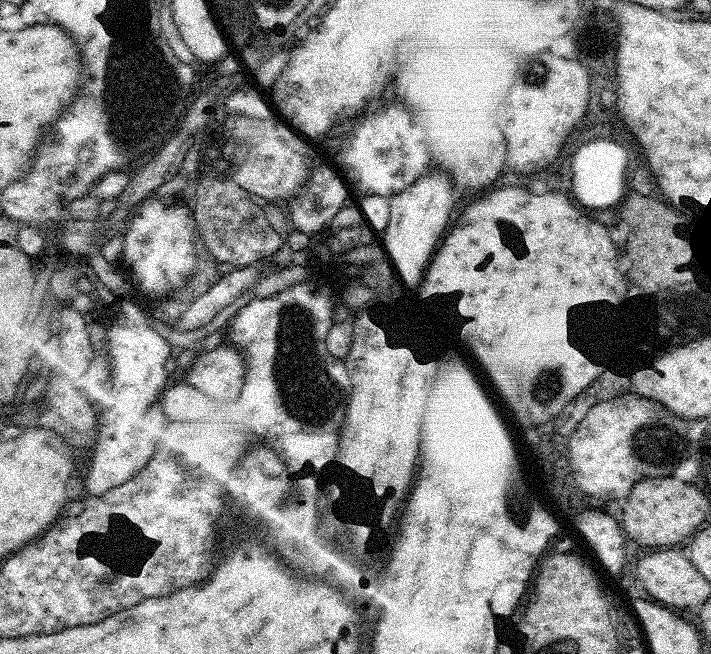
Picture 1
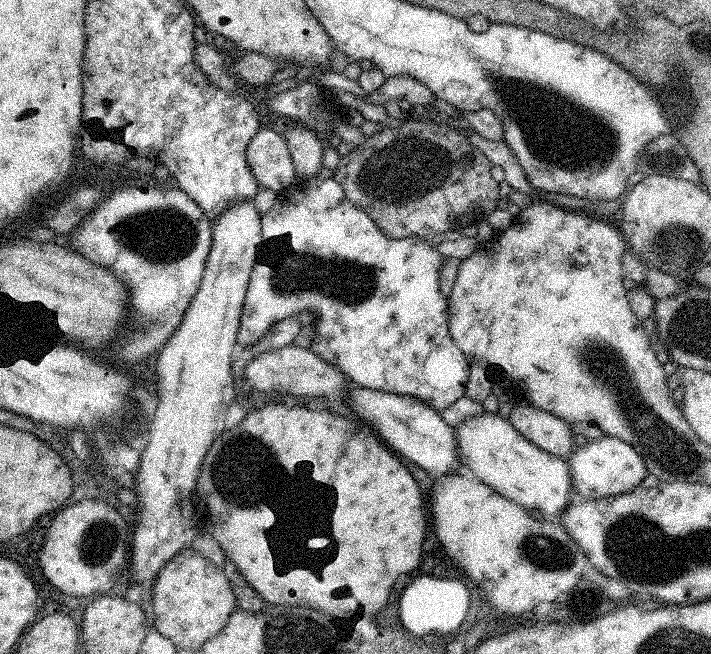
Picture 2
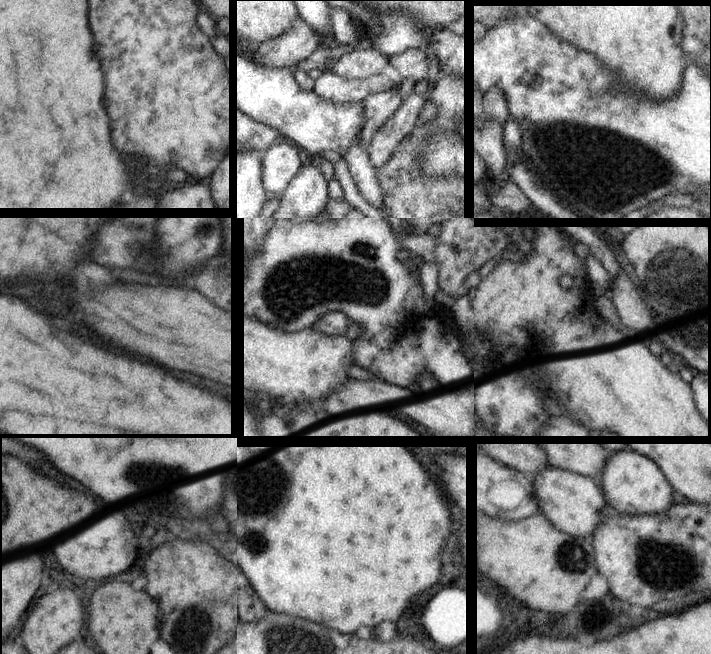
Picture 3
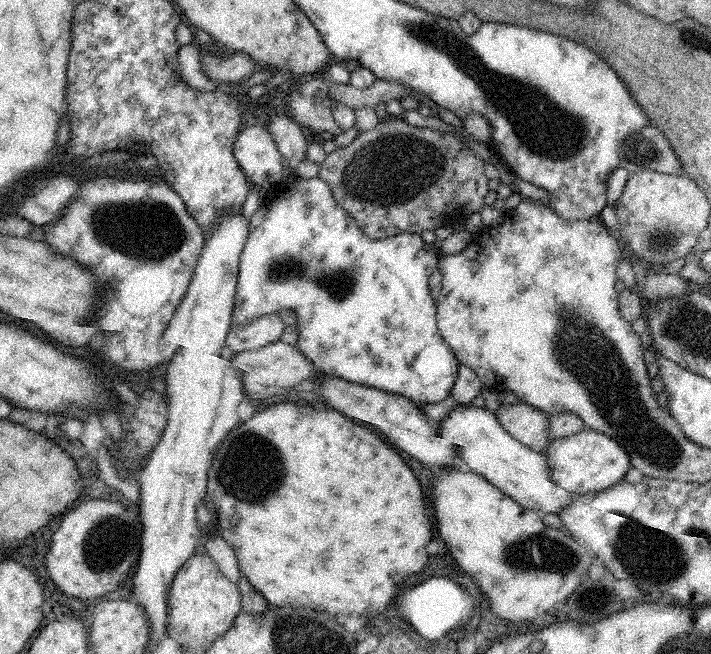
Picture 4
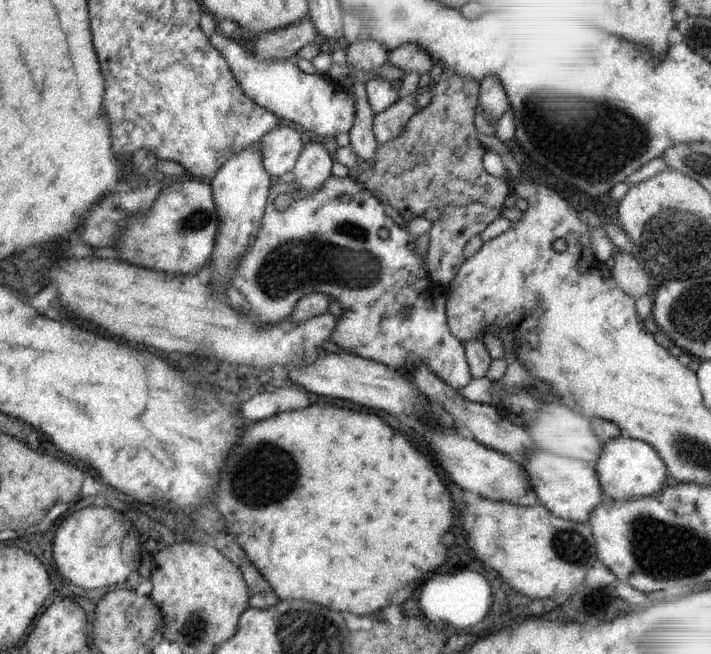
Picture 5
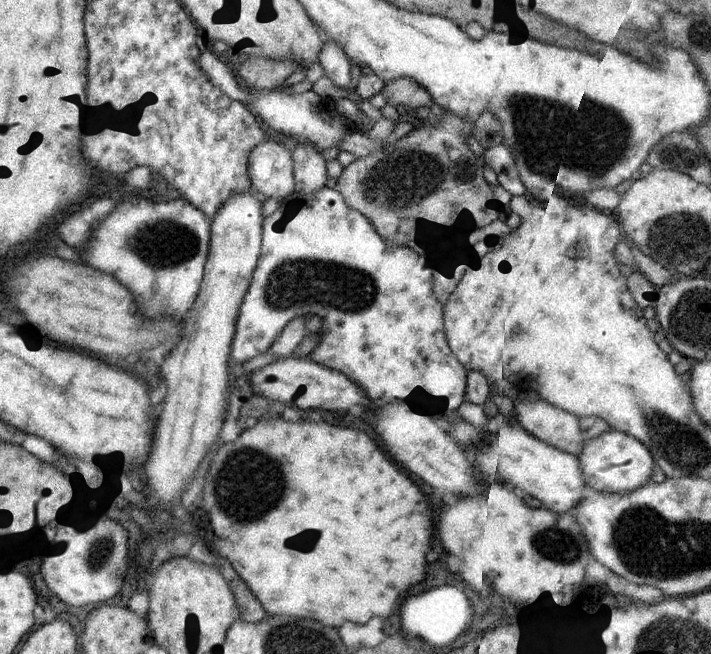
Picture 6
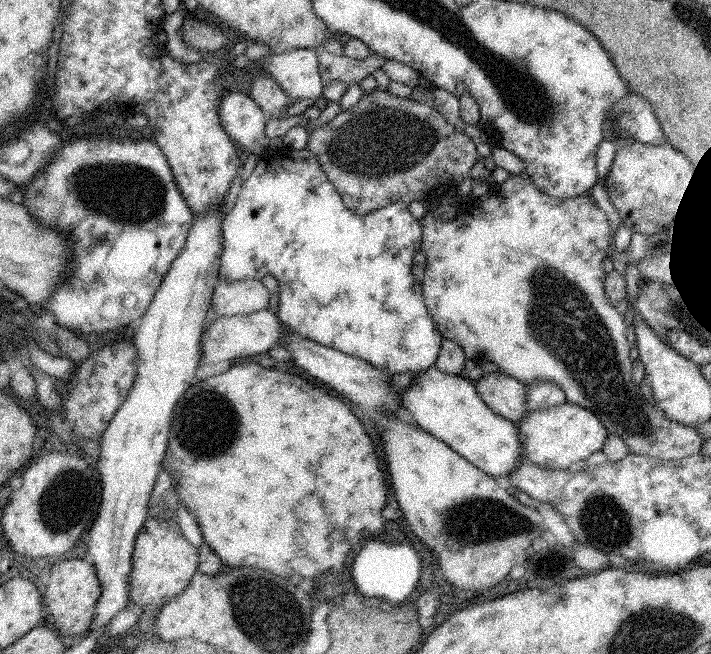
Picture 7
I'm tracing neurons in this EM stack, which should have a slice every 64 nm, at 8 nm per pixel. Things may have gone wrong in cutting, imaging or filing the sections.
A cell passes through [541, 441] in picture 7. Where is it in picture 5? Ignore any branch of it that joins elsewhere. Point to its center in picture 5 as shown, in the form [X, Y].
[628, 469]

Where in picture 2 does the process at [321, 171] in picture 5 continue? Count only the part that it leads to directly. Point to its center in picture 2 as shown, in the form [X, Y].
[307, 149]

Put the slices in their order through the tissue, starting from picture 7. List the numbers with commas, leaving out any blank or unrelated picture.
7, 4, 2, 6, 5, 3, 1

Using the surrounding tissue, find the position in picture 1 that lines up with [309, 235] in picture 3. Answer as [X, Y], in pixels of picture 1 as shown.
[255, 385]

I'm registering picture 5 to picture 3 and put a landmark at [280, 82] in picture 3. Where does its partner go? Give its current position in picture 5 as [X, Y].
[286, 67]

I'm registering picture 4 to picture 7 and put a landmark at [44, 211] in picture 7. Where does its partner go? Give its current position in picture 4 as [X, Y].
[57, 247]

